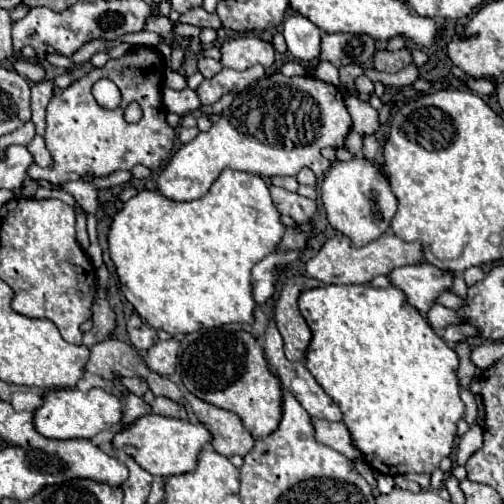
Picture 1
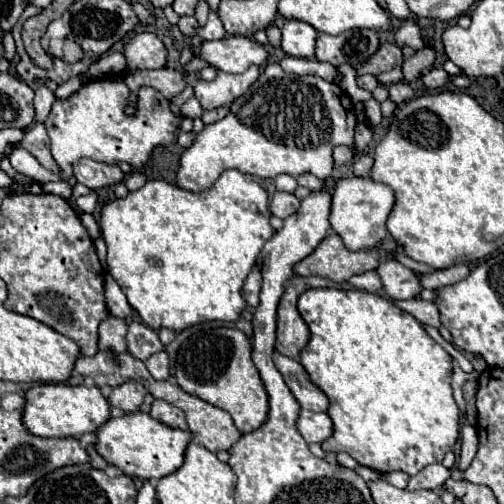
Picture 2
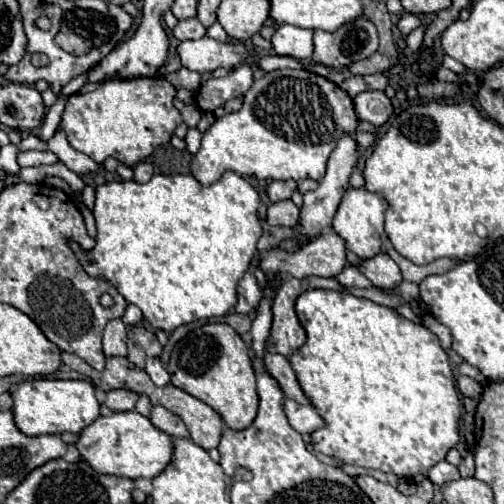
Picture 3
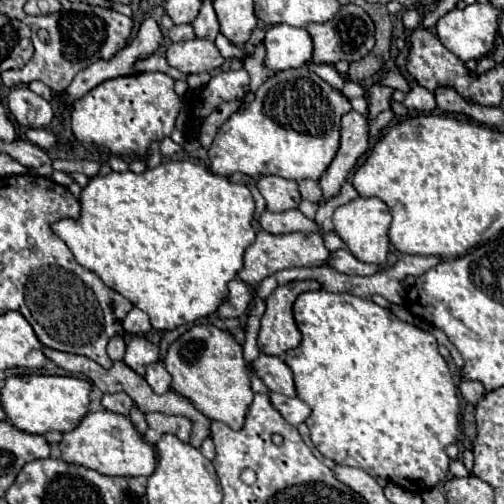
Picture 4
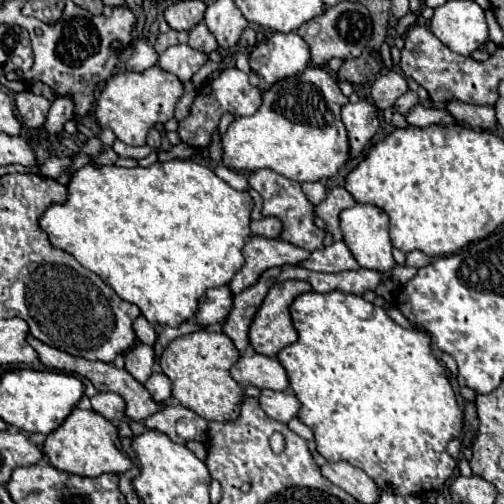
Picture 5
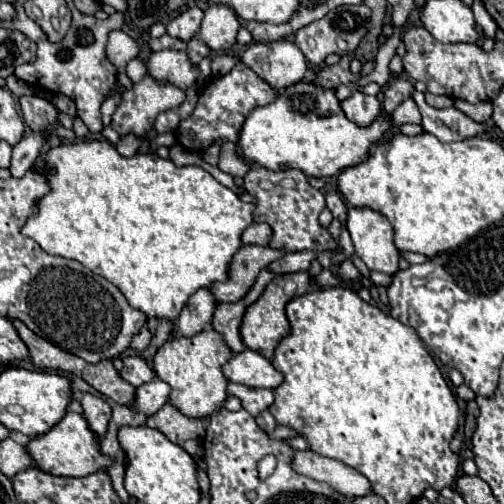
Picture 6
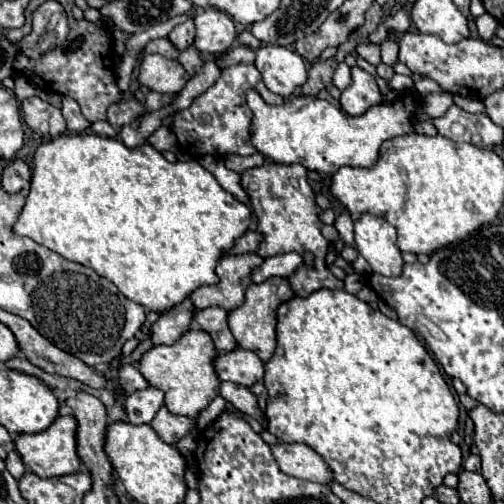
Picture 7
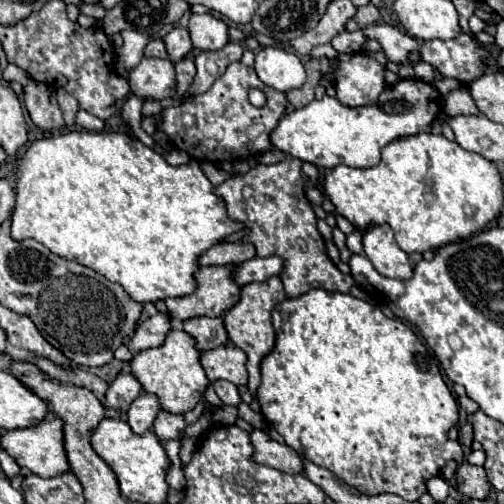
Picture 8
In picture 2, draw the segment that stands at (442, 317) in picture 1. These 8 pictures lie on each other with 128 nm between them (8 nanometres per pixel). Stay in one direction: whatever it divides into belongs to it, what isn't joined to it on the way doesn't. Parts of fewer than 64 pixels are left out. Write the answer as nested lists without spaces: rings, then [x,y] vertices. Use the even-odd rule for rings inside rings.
[[[392,300],[392,302],[400,310],[412,314],[418,322],[440,328],[440,314],[434,302],[426,302],[426,300]]]

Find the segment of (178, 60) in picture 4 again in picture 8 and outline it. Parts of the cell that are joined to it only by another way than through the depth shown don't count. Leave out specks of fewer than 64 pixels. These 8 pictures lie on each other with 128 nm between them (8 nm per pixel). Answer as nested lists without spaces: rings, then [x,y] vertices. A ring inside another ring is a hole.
[[[142,58],[136,68],[132,68],[128,76],[132,92],[146,100],[164,100],[174,94],[174,64],[162,58]]]

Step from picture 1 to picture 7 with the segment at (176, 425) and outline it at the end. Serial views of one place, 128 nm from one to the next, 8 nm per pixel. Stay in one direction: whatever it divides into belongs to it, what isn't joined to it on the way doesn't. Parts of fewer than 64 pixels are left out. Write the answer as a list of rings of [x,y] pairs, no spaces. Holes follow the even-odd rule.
[[[58,416],[46,430],[36,434],[18,434],[14,438],[14,450],[20,454],[22,462],[40,478],[54,478],[74,474],[80,468],[80,460],[76,454],[76,420],[74,416]]]

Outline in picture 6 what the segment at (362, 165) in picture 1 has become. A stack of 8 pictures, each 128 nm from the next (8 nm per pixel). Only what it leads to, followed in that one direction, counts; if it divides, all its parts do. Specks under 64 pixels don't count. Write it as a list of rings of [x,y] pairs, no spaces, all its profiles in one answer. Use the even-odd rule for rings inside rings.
[[[350,208],[346,228],[352,236],[356,254],[370,270],[390,276],[398,272],[400,252],[394,246],[394,230],[384,214],[370,208]]]

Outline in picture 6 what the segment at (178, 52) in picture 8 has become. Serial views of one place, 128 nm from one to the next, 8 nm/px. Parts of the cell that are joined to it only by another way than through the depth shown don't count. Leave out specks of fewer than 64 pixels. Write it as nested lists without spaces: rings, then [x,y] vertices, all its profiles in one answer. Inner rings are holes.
[[[198,6],[194,8],[188,8],[184,10],[178,18],[174,18],[166,28],[168,28],[168,34],[172,38],[178,38],[178,40],[192,40],[192,36],[196,36],[196,32],[200,30],[200,22],[202,22],[202,10]]]

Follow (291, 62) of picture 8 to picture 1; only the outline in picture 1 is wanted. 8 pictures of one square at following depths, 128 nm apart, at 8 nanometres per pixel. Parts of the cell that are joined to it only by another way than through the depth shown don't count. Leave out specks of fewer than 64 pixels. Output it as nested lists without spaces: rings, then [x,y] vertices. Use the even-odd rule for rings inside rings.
[[[294,14],[284,20],[282,34],[286,38],[288,52],[300,60],[310,62],[320,56],[320,28],[314,26],[308,18]]]

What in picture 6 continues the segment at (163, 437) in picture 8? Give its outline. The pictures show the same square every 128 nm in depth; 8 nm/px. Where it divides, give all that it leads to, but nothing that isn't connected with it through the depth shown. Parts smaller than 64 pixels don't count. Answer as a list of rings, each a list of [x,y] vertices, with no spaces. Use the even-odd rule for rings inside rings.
[[[164,404],[158,414],[150,416],[146,420],[146,426],[160,430],[170,442],[184,446],[186,440],[190,438],[202,438],[210,420],[208,418],[188,418],[180,414],[172,404]]]

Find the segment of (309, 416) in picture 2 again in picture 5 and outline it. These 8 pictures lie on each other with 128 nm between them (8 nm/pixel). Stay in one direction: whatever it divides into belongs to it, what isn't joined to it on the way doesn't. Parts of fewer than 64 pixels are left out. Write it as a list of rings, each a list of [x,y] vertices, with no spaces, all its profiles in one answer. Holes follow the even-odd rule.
[[[262,390],[258,396],[260,408],[278,422],[288,422],[296,416],[300,402],[292,392],[274,392],[274,390]]]

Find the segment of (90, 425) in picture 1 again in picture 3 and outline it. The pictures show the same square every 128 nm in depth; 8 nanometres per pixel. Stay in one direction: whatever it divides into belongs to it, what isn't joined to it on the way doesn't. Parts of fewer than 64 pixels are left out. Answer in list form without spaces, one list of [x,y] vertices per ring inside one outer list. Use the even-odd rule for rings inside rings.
[[[34,378],[24,380],[12,392],[14,422],[18,430],[26,436],[42,434],[62,434],[62,432],[80,432],[92,420],[100,416],[98,402],[94,398],[94,386],[88,380],[48,380]]]

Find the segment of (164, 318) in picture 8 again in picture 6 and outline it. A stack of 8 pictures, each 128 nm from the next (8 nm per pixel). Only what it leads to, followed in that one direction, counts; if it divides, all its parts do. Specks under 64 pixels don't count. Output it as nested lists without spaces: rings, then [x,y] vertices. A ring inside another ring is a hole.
[[[200,288],[196,290],[190,300],[186,302],[186,306],[182,308],[180,316],[174,320],[174,330],[172,336],[194,336],[198,334],[212,318],[216,300],[210,294],[210,290]]]

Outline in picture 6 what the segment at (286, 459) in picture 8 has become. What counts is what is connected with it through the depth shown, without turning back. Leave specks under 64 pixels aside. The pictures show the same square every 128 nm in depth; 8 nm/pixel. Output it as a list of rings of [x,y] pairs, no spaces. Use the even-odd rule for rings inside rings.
[[[296,450],[292,456],[292,468],[302,476],[330,484],[336,492],[348,498],[370,494],[370,482],[360,472],[338,460],[320,456],[314,450]]]

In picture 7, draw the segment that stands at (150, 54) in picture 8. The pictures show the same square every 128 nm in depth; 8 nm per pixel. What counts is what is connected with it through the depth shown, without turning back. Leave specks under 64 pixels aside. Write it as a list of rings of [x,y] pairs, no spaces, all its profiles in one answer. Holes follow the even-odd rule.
[[[168,38],[152,40],[150,44],[146,44],[144,52],[146,52],[146,54],[162,54],[162,56],[168,56],[168,58],[178,58],[178,50],[170,44]]]

